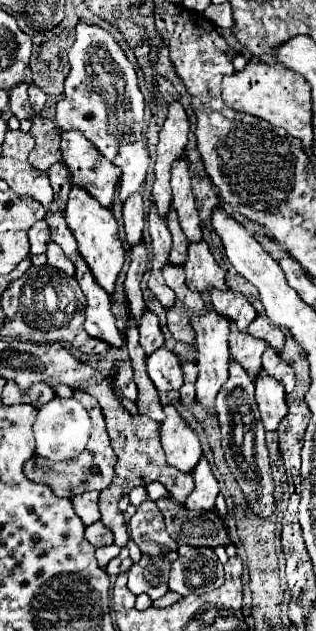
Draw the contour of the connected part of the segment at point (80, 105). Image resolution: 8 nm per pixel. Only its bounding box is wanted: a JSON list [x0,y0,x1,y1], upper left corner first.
[57,22,149,202]

